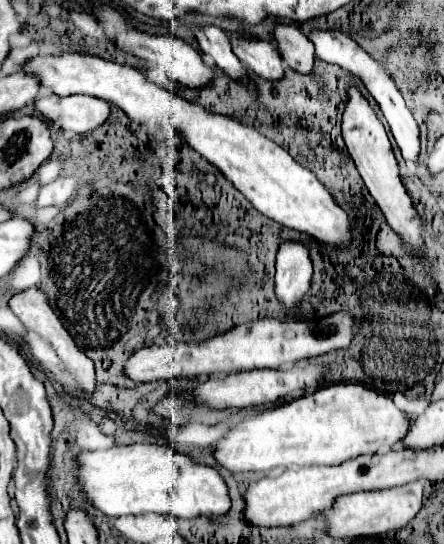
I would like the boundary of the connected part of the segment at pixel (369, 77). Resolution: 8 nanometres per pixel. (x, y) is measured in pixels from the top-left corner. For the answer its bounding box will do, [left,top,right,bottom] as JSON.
[308,30,420,162]

